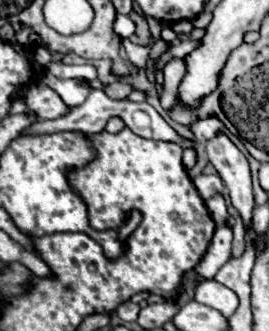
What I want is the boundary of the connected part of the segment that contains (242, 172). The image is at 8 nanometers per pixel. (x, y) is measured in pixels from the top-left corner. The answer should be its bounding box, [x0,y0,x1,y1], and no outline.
[203,132,253,226]

